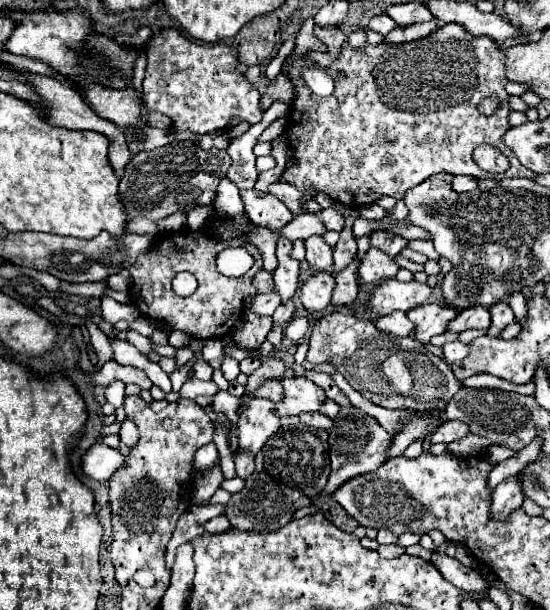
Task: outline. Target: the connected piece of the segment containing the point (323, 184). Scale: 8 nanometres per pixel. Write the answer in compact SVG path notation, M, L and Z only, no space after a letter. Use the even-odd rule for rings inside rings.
M443 25L439 27L435 33L431 33L429 37L425 39L419 39L419 41L413 41L413 43L405 43L405 45L365 45L363 49L355 51L351 49L349 45L343 45L341 49L341 55L337 57L337 61L327 67L325 71L333 77L335 81L335 91L329 95L329 97L317 97L309 87L307 83L303 81L301 77L301 69L305 67L305 59L299 55L295 57L295 63L291 65L289 69L289 79L291 83L295 85L295 103L293 103L293 111L291 111L291 117L289 117L289 123L287 123L287 129L289 129L289 143L293 147L293 155L295 155L295 167L291 171L285 171L283 173L283 181L287 183L293 183L299 191L307 191L307 189L315 189L315 191L323 191L327 193L331 199L335 201L341 201L349 207L361 207L361 205L371 205L373 201L377 201L379 197L383 195L391 195L395 199L403 199L405 191L419 185L421 181L425 181L427 177L435 175L435 173L451 173L451 175L471 175L475 179L505 179L505 177L533 177L533 173L523 167L517 157L513 155L513 151L509 151L503 143L503 135L505 131L509 129L509 105L507 105L507 91L505 91L505 85L507 85L507 77L505 77L505 53L499 51L499 45L497 43L489 43L487 39L473 39L473 35L469 35L469 31L465 31L463 27L459 25ZM485 97L497 97L497 99L505 99L505 105L499 103L497 111L493 115L483 115L479 111L479 103L485 99ZM479 145L491 145L491 147L497 147L499 151L503 151L503 155L509 159L509 169L505 173L487 173L483 171L481 167L477 167L477 163L473 161L473 151L479 147Z

